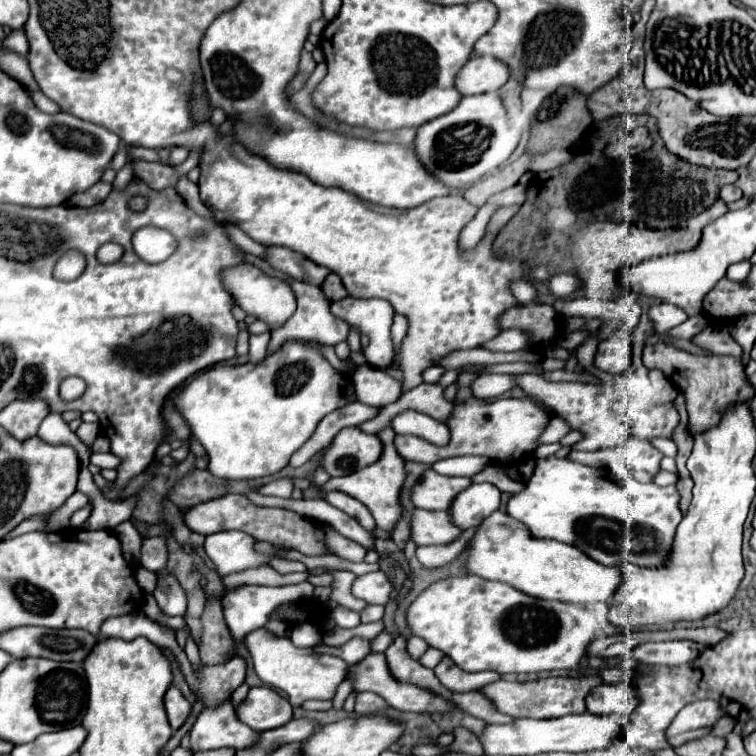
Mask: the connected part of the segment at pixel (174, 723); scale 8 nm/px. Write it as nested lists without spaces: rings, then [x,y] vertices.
[[[169,687],[167,695],[165,695],[165,709],[167,709],[171,729],[177,731],[185,723],[185,719],[189,717],[191,703],[183,697],[183,693],[177,687]]]

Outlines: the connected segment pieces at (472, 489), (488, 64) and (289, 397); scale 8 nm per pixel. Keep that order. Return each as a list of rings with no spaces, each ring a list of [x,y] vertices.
[[[471,483],[463,489],[449,507],[451,523],[459,529],[477,527],[485,517],[499,509],[501,491],[491,483]]]
[[[473,55],[457,75],[457,89],[463,95],[477,95],[501,89],[509,79],[509,67],[491,55]]]
[[[287,341],[277,353],[265,357],[259,363],[219,363],[201,372],[175,395],[173,407],[189,425],[191,435],[205,447],[207,455],[211,457],[209,471],[219,479],[241,481],[267,477],[281,471],[289,463],[289,457],[313,435],[319,421],[327,413],[351,401],[355,401],[355,391],[349,375],[333,369],[329,361],[313,349],[313,345]]]

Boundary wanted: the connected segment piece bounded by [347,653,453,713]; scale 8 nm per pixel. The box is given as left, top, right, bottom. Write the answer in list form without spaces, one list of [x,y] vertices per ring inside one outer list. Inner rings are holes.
[[[371,653],[367,655],[363,661],[359,661],[357,665],[351,665],[347,671],[347,679],[353,681],[353,687],[357,687],[357,693],[361,691],[373,691],[377,695],[381,695],[387,705],[391,705],[393,709],[399,711],[415,711],[415,713],[445,713],[451,711],[453,705],[445,703],[445,699],[429,693],[429,691],[421,691],[419,687],[409,687],[409,683],[397,683],[387,669],[385,663],[385,655],[383,653]]]

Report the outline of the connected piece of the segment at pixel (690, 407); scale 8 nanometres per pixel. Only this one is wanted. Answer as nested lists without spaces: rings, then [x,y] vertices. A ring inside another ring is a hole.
[[[647,343],[643,349],[643,365],[647,369],[659,369],[663,375],[679,387],[679,391],[685,395],[687,401],[687,413],[689,413],[689,435],[699,435],[701,431],[707,431],[721,423],[723,413],[737,405],[745,403],[753,397],[753,387],[747,383],[743,365],[739,359],[729,357],[717,357],[717,355],[693,355],[689,351],[677,349],[667,343]]]

